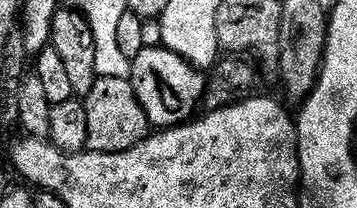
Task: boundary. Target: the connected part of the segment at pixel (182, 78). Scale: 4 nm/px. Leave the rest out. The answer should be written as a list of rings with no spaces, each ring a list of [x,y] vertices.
[[[163,45],[144,47],[142,53],[131,61],[134,93],[138,93],[138,101],[153,128],[178,127],[201,110],[206,94],[206,75],[201,68],[193,67],[181,55]]]

